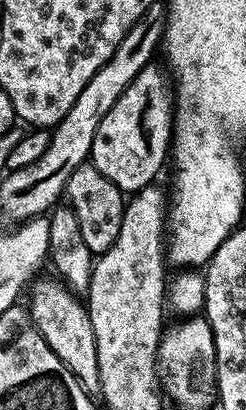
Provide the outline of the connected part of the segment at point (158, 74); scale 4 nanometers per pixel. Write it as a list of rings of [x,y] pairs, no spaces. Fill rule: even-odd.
[[[146,64],[141,74],[129,82],[121,98],[113,102],[113,110],[101,118],[93,138],[90,163],[124,194],[134,194],[152,183],[163,168],[163,160],[165,164],[169,156],[173,135],[173,88],[168,73],[157,64]]]

